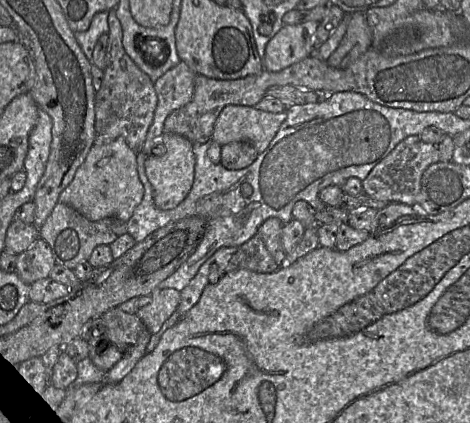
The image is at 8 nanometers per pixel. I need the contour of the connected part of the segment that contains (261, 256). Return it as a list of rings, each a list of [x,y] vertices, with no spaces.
[[[259,232],[238,247],[226,267],[226,273],[237,270],[251,270],[259,273],[272,273],[281,266],[267,250]]]

